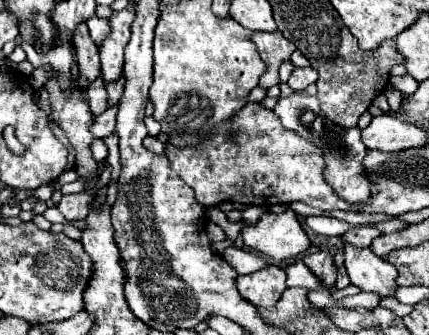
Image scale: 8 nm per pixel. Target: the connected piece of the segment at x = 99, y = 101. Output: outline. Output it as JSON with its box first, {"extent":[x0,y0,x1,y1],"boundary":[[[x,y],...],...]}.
{"extent":[86,77,108,115],"boundary":[[[98,77],[96,81],[92,81],[92,83],[88,85],[86,97],[88,97],[88,103],[90,103],[92,115],[100,115],[102,111],[108,109],[108,95],[106,95],[104,79],[102,79],[102,77]]]}

